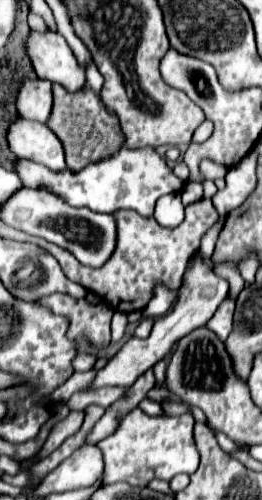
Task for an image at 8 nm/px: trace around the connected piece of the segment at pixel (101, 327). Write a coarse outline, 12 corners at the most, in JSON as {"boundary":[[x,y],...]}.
{"boundary":[[50,294],[40,306],[68,318],[68,338],[110,344],[114,310]]}

